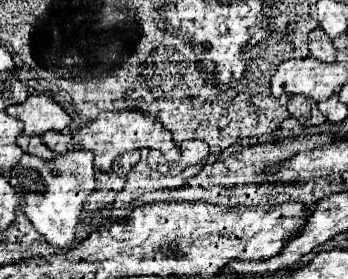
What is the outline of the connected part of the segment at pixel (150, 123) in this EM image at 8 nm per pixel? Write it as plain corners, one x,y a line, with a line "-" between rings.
104,111
86,125
86,139
84,139
84,129
76,131
74,139
78,139
78,143
86,141
84,143
86,149
94,153
94,167
100,171
110,171
116,157
132,149
142,149
142,147
155,149
171,162
178,161
181,154
179,147
172,139
172,133
164,129
154,115
148,115
142,111
120,111
120,113

